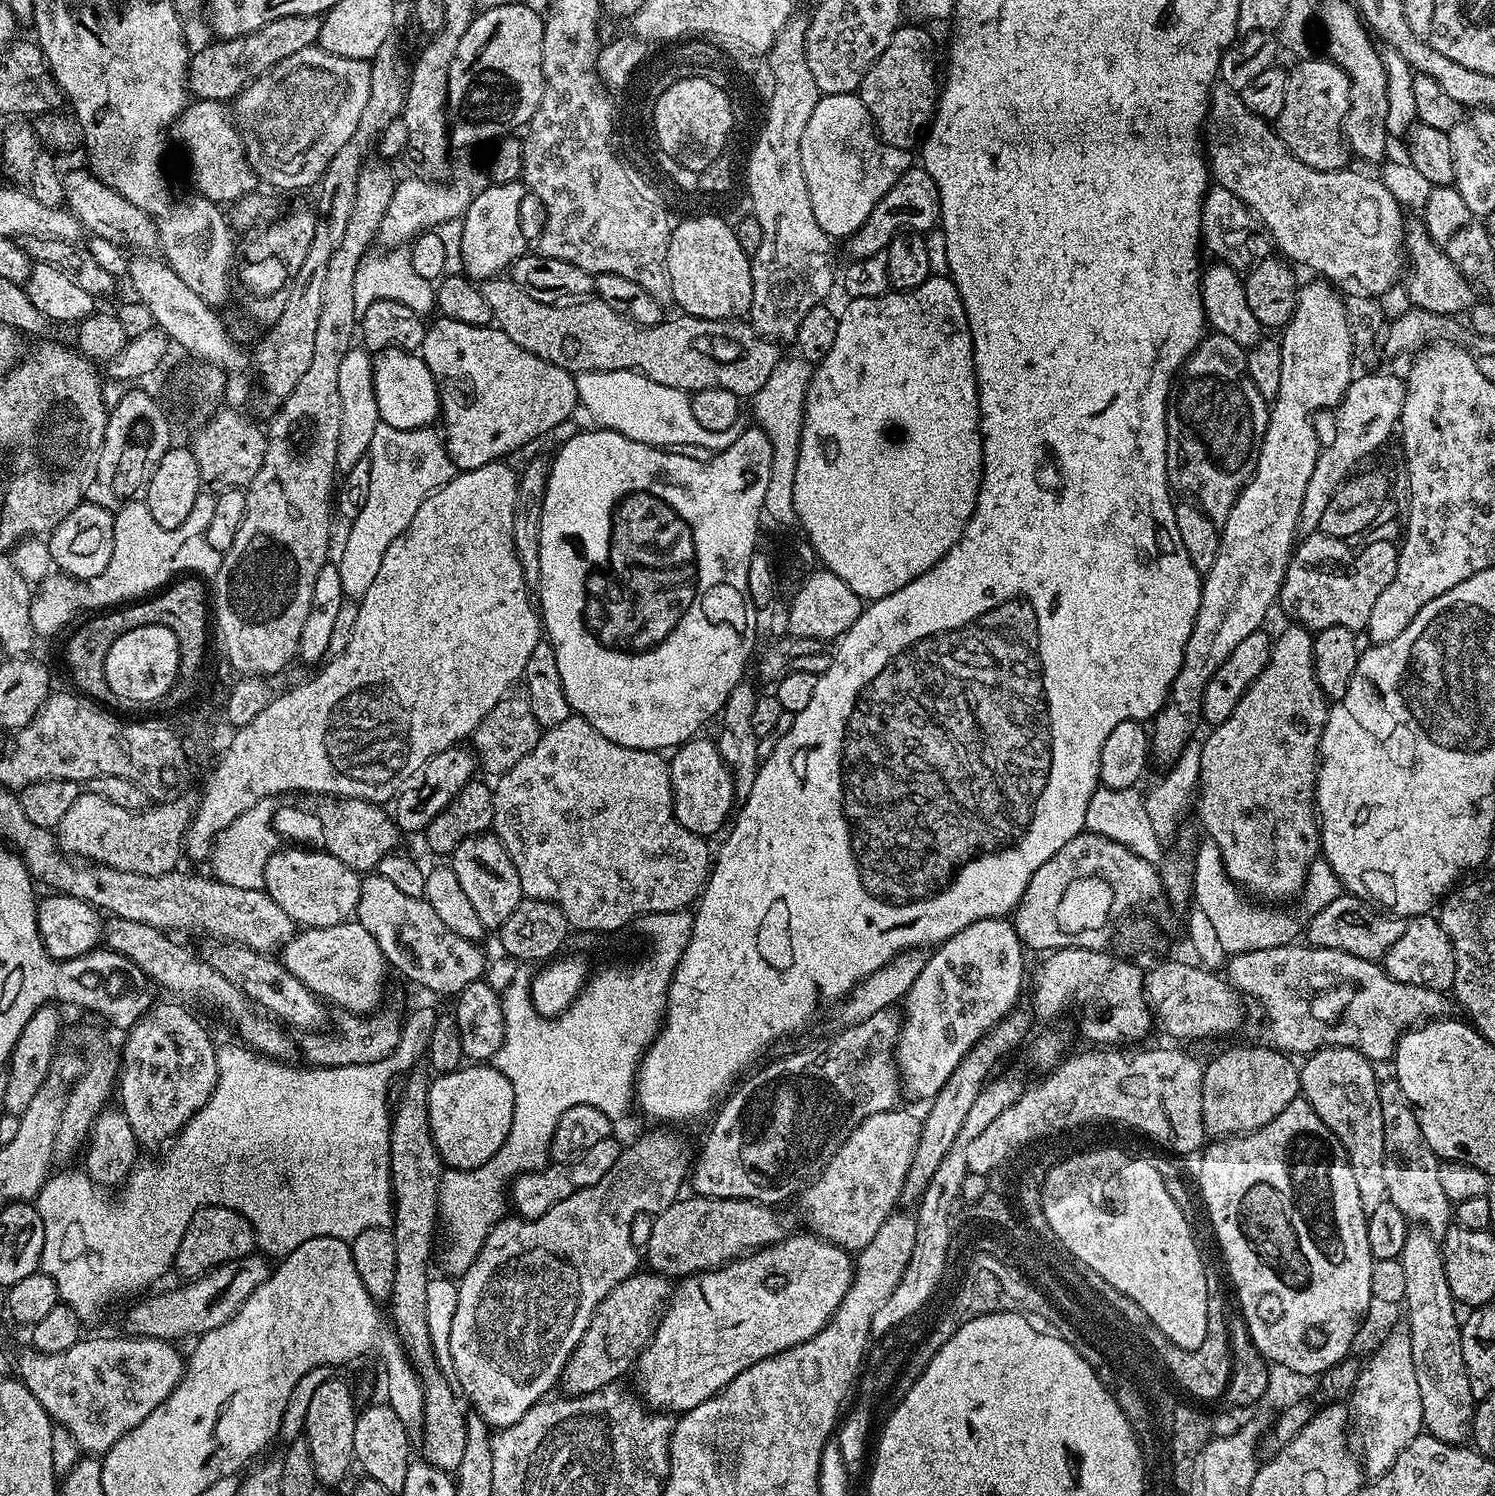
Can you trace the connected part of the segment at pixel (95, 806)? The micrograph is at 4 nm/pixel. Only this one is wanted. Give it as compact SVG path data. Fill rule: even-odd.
M87 790L81 791L78 802L70 806L66 818L62 818L58 829L58 840L68 840L68 844L100 844L100 857L95 863L108 864L123 872L137 872L147 876L157 876L163 872L171 872L177 867L176 859L182 856L182 841L186 829L192 819L194 808L184 800L172 800L169 804L149 807L141 812L122 810L122 806L114 806L114 802L106 802L106 798L98 798L98 794Z

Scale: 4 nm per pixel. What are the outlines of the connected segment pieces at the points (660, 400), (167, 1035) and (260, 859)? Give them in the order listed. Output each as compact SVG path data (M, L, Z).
M578 372L575 373L575 378L579 407L588 411L589 418L596 423L593 425L622 434L634 442L651 444L653 448L665 450L719 450L728 448L738 435L736 428L711 432L698 426L689 393L683 392L681 388L662 386L646 378L641 372Z
M160 1002L153 1003L152 1007L148 1009L148 1012L142 1017L133 1028L127 1029L126 1036L128 1041L124 1044L124 1052L122 1051L122 1063L119 1069L118 1079L118 1101L119 1107L126 1114L126 1118L130 1122L130 1130L134 1130L134 1138L136 1143L140 1145L141 1149L148 1150L148 1148L156 1148L167 1145L169 1141L175 1137L176 1133L184 1127L184 1123L195 1114L200 1111L202 1106L206 1106L206 1102L210 1098L210 1094L214 1094L214 1086L218 1082L218 1062L216 1061L216 1049L217 1045L212 1044L212 1040L208 1037L206 1029L200 1025L200 1020L196 1016L191 1016L186 1009L185 1005L180 1002L172 1002L176 1004L160 1004Z
M271 797L260 800L216 835L210 857L210 865L212 864L213 868L211 871L215 879L242 889L263 889L266 862L280 846L280 837L272 824L277 807Z

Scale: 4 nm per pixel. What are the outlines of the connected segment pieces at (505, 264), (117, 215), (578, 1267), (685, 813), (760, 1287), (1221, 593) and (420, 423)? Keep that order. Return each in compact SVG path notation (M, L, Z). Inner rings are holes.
M520 180L506 182L505 184L489 183L488 188L484 188L473 195L470 206L465 210L460 228L460 260L464 263L463 275L473 282L487 282L499 277L503 270L511 269L513 262L518 257L525 255L524 248L524 228L520 225L520 207L524 204L526 188Z
M81 168L63 173L64 204L68 211L78 218L81 229L98 238L106 238L106 242L121 246L133 244L141 253L151 253L160 243L157 221L138 206L134 206L134 202L122 198L122 194L106 186L106 182L99 180L92 171Z
M664 1126L657 1128L660 1128L657 1132L648 1132L645 1136L638 1137L629 1148L627 1145L621 1151L618 1162L614 1162L614 1166L610 1166L610 1170L606 1170L606 1174L602 1174L602 1178L598 1178L598 1182L594 1182L594 1186L586 1186L582 1190L570 1194L570 1198L562 1198L562 1202L550 1206L550 1210L546 1210L546 1214L533 1220L502 1218L498 1221L490 1230L486 1242L482 1242L482 1250L478 1250L470 1270L466 1270L464 1275L459 1277L458 1308L454 1313L454 1322L450 1331L450 1353L457 1370L458 1382L461 1383L461 1393L466 1400L466 1395L468 1395L469 1402L476 1407L473 1408L475 1415L482 1417L493 1429L509 1428L511 1424L518 1422L518 1418L522 1418L522 1414L526 1414L526 1410L541 1403L551 1393L548 1392L551 1388L557 1387L560 1374L566 1366L570 1354L578 1346L582 1334L586 1334L586 1326L590 1326L592 1316L596 1313L596 1307L602 1302L602 1298L614 1286L618 1286L618 1282L622 1282L637 1271L636 1263L639 1260L641 1263L641 1253L640 1256L636 1253L636 1244L632 1241L632 1223L643 1212L655 1214L666 1210L666 1206L673 1204L681 1195L680 1187L683 1184L685 1187L686 1177L690 1172L690 1156L688 1160L688 1152L684 1149L684 1140L676 1133L679 1131L669 1130Z
M700 739L687 740L678 750L671 753L672 805L678 822L682 822L686 830L705 838L712 838L720 827L723 829L729 823L734 812L732 771L724 765L715 739Z
M795 1234L789 1235L787 1238L780 1241L779 1244L773 1244L770 1248L758 1248L755 1252L749 1252L747 1256L741 1256L739 1260L730 1260L727 1264L723 1264L721 1268L710 1268L707 1272L695 1272L693 1276L683 1277L679 1281L680 1284L671 1289L670 1292L670 1303L663 1309L662 1315L657 1319L656 1326L652 1330L652 1339L648 1341L648 1347L644 1349L643 1352L640 1353L638 1357L638 1368L640 1366L640 1373L637 1374L636 1380L640 1383L640 1392L639 1395L642 1397L643 1403L647 1405L649 1409L652 1410L671 1410L676 1414L683 1414L689 1412L691 1408L694 1406L698 1406L702 1402L706 1402L712 1396L717 1396L723 1388L730 1383L738 1374L742 1374L742 1370L746 1370L750 1366L754 1366L754 1362L762 1362L768 1356L776 1356L782 1350L786 1350L787 1348L793 1348L794 1346L798 1346L802 1342L809 1340L818 1332L818 1330L822 1330L828 1324L829 1320L832 1319L832 1315L836 1313L836 1308L842 1302L842 1298L846 1298L846 1290L850 1290L850 1286L852 1285L852 1273L854 1271L854 1260L849 1253L845 1252L843 1248L839 1248L837 1244L832 1244L828 1240L821 1240L819 1236L815 1234L807 1234L808 1236L795 1236Z
M1316 278L1313 284L1308 284L1299 289L1296 298L1296 309L1290 318L1290 322L1285 324L1282 329L1282 335L1279 337L1280 353L1282 354L1282 383L1278 385L1278 394L1276 399L1271 401L1270 411L1268 414L1268 425L1264 431L1264 437L1260 443L1260 453L1258 454L1258 462L1254 474L1248 480L1248 485L1238 494L1238 498L1232 504L1230 514L1225 516L1222 521L1222 531L1220 534L1220 545L1218 546L1218 558L1214 558L1214 566L1210 566L1210 570L1203 573L1202 583L1200 586L1200 605L1198 606L1198 614L1194 618L1194 626L1190 630L1190 638L1186 642L1186 650L1182 658L1182 666L1178 670L1178 674L1174 678L1172 688L1168 691L1168 699L1160 708L1160 712L1155 716L1150 724L1150 752L1153 757L1156 756L1164 763L1164 766L1171 766L1176 763L1177 758L1182 754L1182 750L1187 744L1193 743L1196 732L1196 727L1201 727L1202 717L1202 698L1206 686L1210 682L1210 678L1214 674L1214 670L1218 670L1218 666L1222 666L1222 662L1226 662L1226 658L1230 658L1230 650L1235 650L1238 647L1238 642L1242 642L1242 638L1246 638L1250 634L1261 631L1265 627L1264 619L1268 616L1268 611L1274 608L1280 595L1280 587L1284 581L1284 575L1288 569L1288 561L1292 558L1292 553L1298 543L1298 529L1300 527L1300 515L1302 514L1302 500L1306 498L1306 486L1310 483L1310 474L1314 474L1314 462L1318 462L1320 457L1320 449L1322 440L1316 437L1316 415L1319 414L1320 408L1335 409L1340 403L1340 399L1346 394L1348 384L1354 378L1352 372L1352 352L1354 353L1354 341L1352 338L1352 325L1348 322L1348 310L1346 300L1343 295L1331 283L1325 282L1323 279Z
M385 348L373 359L372 377L374 398L378 398L378 414L383 423L398 430L427 428L437 423L440 399L423 355L404 352L400 348Z

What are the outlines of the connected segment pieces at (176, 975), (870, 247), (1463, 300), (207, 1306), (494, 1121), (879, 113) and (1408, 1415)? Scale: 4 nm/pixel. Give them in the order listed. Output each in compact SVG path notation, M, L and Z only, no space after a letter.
M112 916L109 921L109 924L107 921L102 928L103 943L111 951L130 958L134 966L138 966L148 975L153 985L161 984L166 991L176 995L173 997L183 998L185 1001L197 1000L200 1004L213 1004L214 1007L221 1008L236 1023L236 1032L240 1035L239 1043L267 1059L286 1062L292 1054L295 1055L296 1044L290 1036L292 1034L271 1015L250 1006L245 996L229 980L222 978L222 974L218 974L218 970L214 970L203 955L195 956L171 940L167 931L150 926L146 922L130 922L117 916Z
M913 166L898 178L894 187L886 192L872 208L865 224L848 238L849 257L861 260L871 254L883 252L899 232L919 232L928 234L940 222L940 195L934 178L922 166Z
M1409 223L1406 228L1406 252L1410 257L1408 276L1408 296L1417 308L1433 312L1435 316L1455 317L1455 312L1467 313L1472 305L1477 303L1478 296L1472 293L1473 281L1467 280L1454 266L1450 258L1430 238L1423 223Z
M249 1254L218 1264L209 1272L184 1282L181 1288L172 1288L169 1292L160 1292L157 1296L138 1301L129 1310L123 1331L129 1336L145 1336L169 1342L177 1342L183 1336L202 1337L229 1320L240 1309L242 1302L246 1302L246 1298L250 1298L250 1294L262 1286L262 1282L266 1282L269 1271L269 1261L260 1254Z
M461 1066L453 1072L437 1075L428 1086L428 1125L441 1161L448 1168L477 1168L482 1166L482 1162L494 1158L502 1142L506 1142L506 1134L510 1134L513 1106L514 1094L510 1082L506 1082L506 1074L494 1066Z
M897 28L894 38L890 38L890 46L882 50L866 78L862 78L858 95L885 144L915 149L918 144L915 136L919 137L927 129L938 99L936 44L931 34L924 28Z
M1407 1327L1394 1329L1377 1346L1368 1364L1366 1360L1356 1380L1356 1387L1350 1393L1351 1400L1351 1411L1360 1426L1356 1436L1354 1432L1354 1444L1358 1452L1360 1447L1363 1471L1375 1478L1394 1466L1398 1454L1402 1454L1402 1450L1406 1450L1408 1443L1421 1435L1424 1428L1422 1394L1418 1394L1418 1378L1414 1375L1414 1354L1410 1354Z

